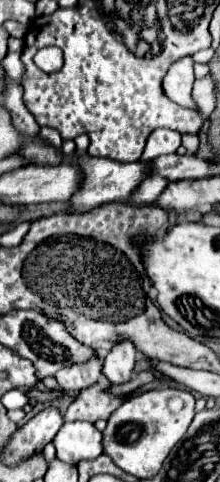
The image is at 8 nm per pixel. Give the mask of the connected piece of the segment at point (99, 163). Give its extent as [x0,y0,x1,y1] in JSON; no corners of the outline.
[71,155,153,211]

